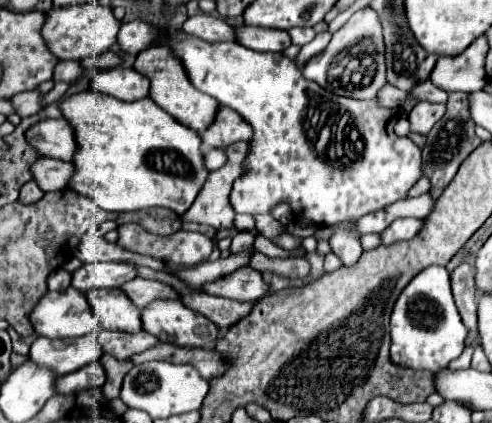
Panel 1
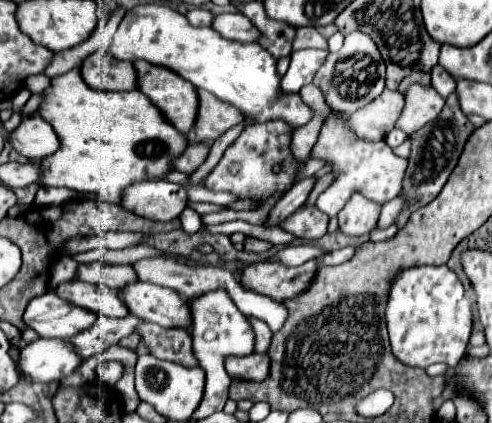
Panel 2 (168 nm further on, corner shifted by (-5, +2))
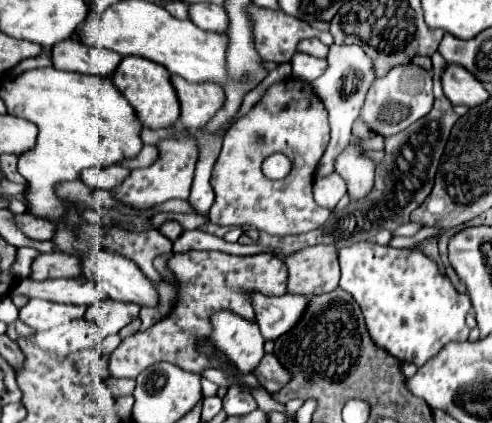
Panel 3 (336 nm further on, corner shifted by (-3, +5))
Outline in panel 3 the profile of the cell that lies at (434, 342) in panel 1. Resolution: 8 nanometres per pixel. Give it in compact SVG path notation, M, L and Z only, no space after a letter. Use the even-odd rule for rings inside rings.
M360 242L352 246L338 248L340 252L340 268L342 268L342 278L340 278L340 288L356 300L364 314L364 322L368 328L368 334L392 356L398 360L412 362L416 366L428 362L440 348L448 342L460 342L468 340L468 326L466 326L466 314L472 308L468 294L458 294L450 280L440 272L438 264L430 260L420 248L390 248L390 246L380 246L374 242Z

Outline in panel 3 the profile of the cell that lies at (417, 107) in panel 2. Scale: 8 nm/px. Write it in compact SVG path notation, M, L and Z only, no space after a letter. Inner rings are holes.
M416 64L396 66L384 78L376 78L370 86L366 100L360 110L360 118L370 126L372 132L380 136L392 136L402 132L422 116L432 110L434 96L432 96L432 74Z

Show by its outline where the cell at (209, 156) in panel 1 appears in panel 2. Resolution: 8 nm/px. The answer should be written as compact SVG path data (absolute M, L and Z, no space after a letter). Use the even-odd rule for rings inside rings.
M204 143L188 145L188 149L184 151L184 155L174 161L174 169L190 175L196 167L200 167L204 163L204 159L208 157L208 153L210 153L210 145L204 145Z

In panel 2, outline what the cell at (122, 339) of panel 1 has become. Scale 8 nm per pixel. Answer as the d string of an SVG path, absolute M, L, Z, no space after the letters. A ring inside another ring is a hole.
M140 323L134 333L144 341L148 351L158 359L184 363L186 367L198 365L192 353L192 339L186 329L164 329L156 323Z

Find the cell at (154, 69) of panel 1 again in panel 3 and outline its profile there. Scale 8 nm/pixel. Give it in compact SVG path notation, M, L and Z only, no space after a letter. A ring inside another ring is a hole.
M126 56L118 64L118 68L112 72L110 80L116 88L120 88L118 92L128 100L140 124L144 124L146 128L170 128L178 120L180 102L170 84L170 72L164 66L140 56Z

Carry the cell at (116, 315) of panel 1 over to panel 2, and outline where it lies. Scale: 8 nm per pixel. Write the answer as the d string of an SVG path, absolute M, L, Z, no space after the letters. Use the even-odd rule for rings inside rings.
M74 281L74 283L62 283L60 287L56 287L56 293L62 295L62 299L66 299L68 303L90 309L96 315L106 315L114 319L130 315L122 297L116 291L110 291L108 287L98 287L86 281Z

